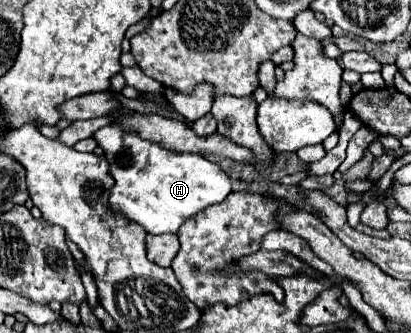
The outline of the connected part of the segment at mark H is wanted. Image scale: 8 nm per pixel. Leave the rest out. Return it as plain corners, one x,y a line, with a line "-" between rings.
115,124
99,128
93,138
103,148
115,180
109,196
111,210
143,226
147,234
177,234
183,222
231,194
231,178
201,154
171,152
155,142
139,140
135,132
125,132

